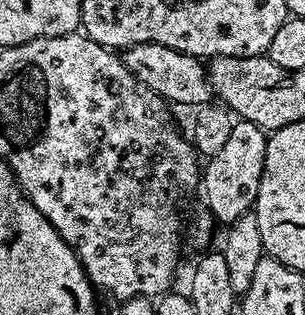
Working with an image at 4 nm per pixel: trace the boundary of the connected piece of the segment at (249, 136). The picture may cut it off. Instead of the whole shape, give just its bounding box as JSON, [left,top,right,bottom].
[200,119,267,225]

